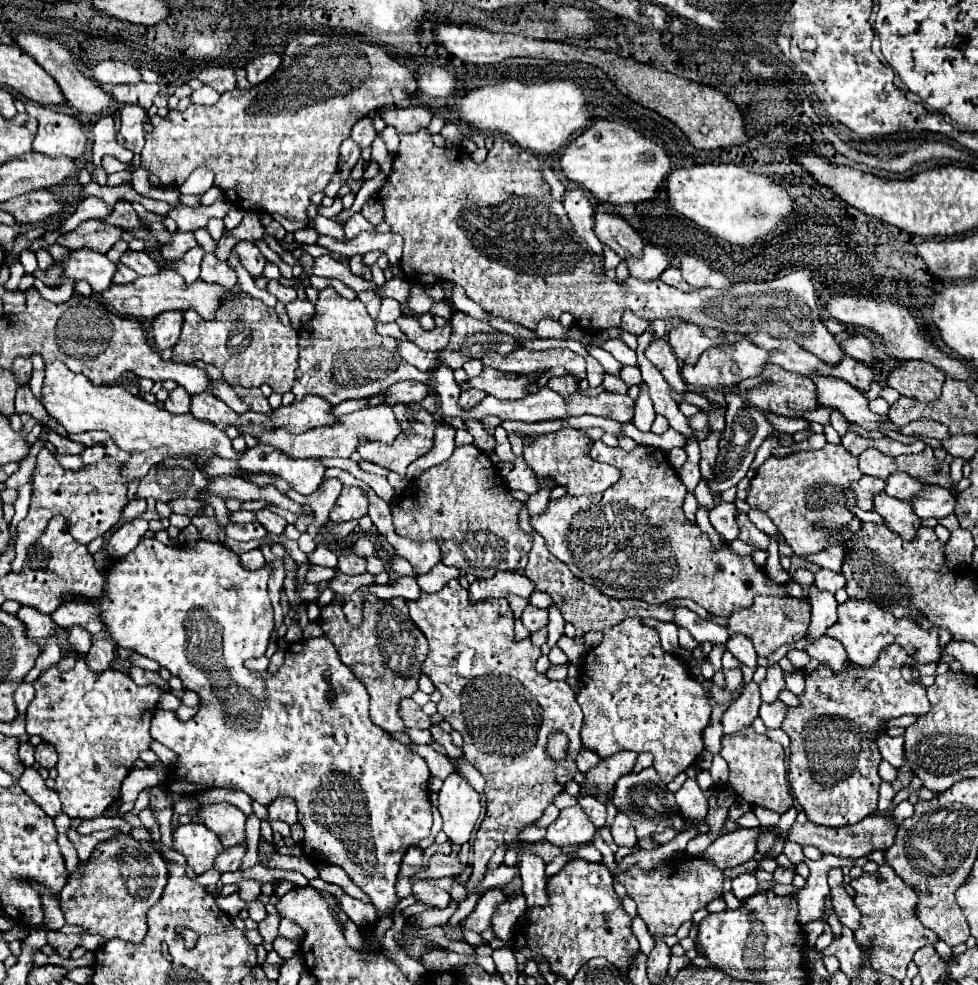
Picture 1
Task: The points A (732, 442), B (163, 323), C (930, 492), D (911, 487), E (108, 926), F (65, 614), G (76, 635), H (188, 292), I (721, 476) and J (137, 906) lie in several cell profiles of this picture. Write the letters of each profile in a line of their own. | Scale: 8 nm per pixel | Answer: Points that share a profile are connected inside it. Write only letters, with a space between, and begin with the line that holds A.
A I
B
C
D
E J
F
G
H

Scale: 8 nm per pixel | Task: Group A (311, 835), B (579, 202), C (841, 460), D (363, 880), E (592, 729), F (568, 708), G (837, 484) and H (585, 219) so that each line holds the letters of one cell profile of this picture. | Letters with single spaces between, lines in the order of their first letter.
A D
B H
C G
E
F

